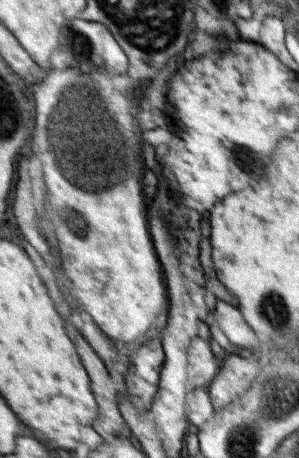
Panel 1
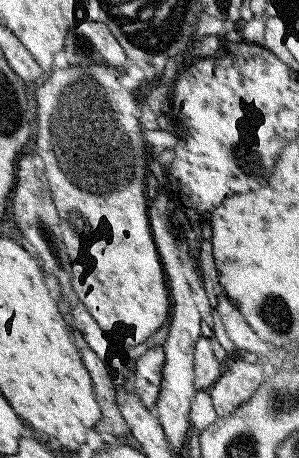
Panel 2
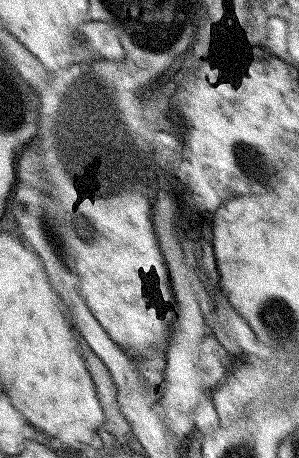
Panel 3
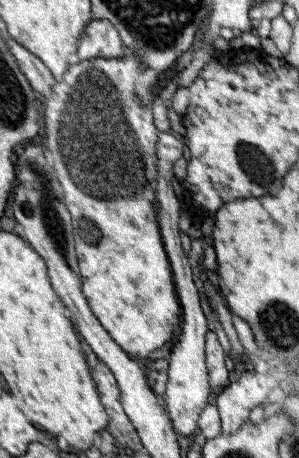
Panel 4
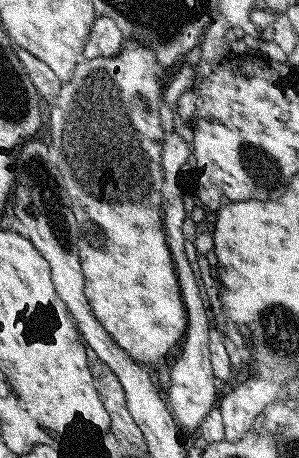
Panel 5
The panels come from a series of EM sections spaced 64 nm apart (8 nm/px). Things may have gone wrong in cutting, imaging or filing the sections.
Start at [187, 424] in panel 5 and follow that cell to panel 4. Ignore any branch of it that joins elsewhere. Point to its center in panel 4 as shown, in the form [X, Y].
[188, 391]

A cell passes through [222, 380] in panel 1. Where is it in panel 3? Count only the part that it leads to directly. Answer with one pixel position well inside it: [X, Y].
[243, 384]

